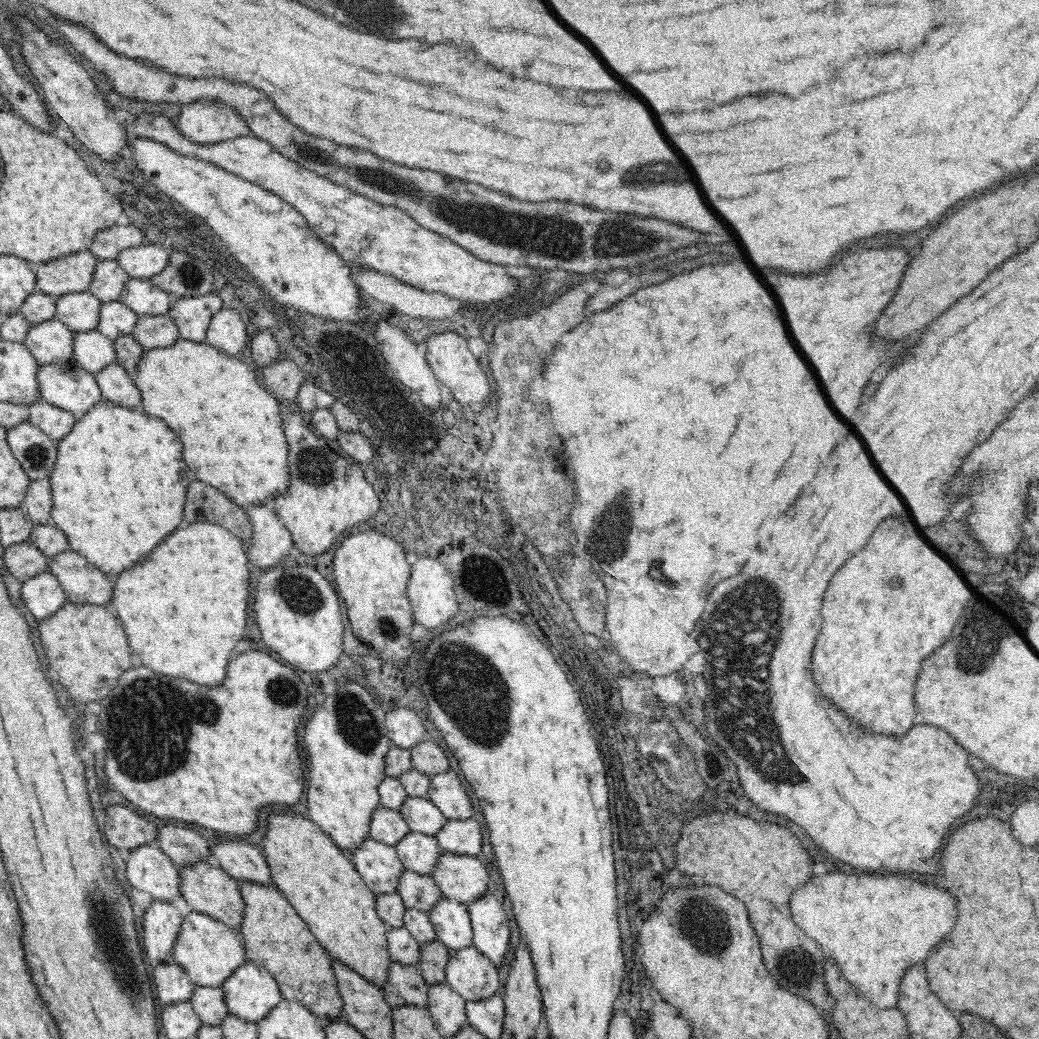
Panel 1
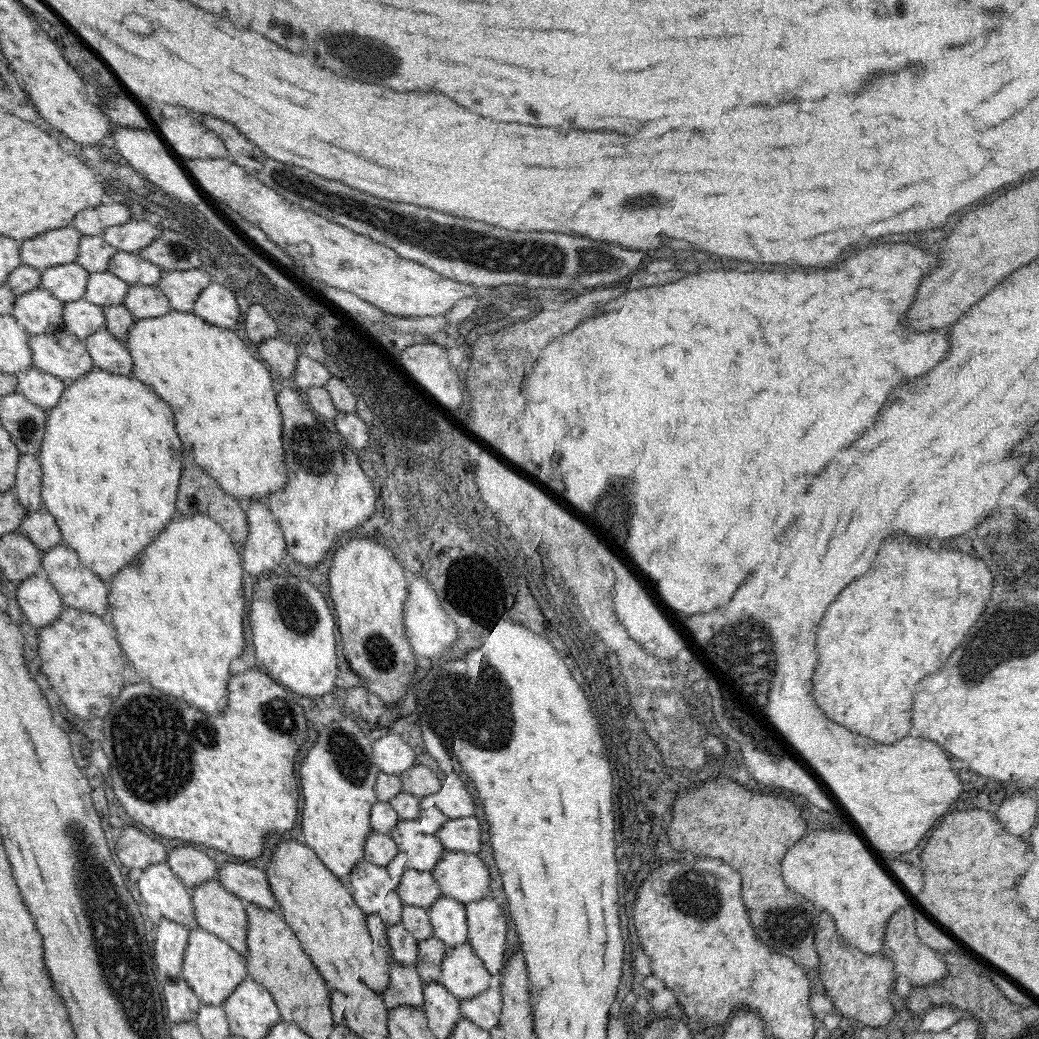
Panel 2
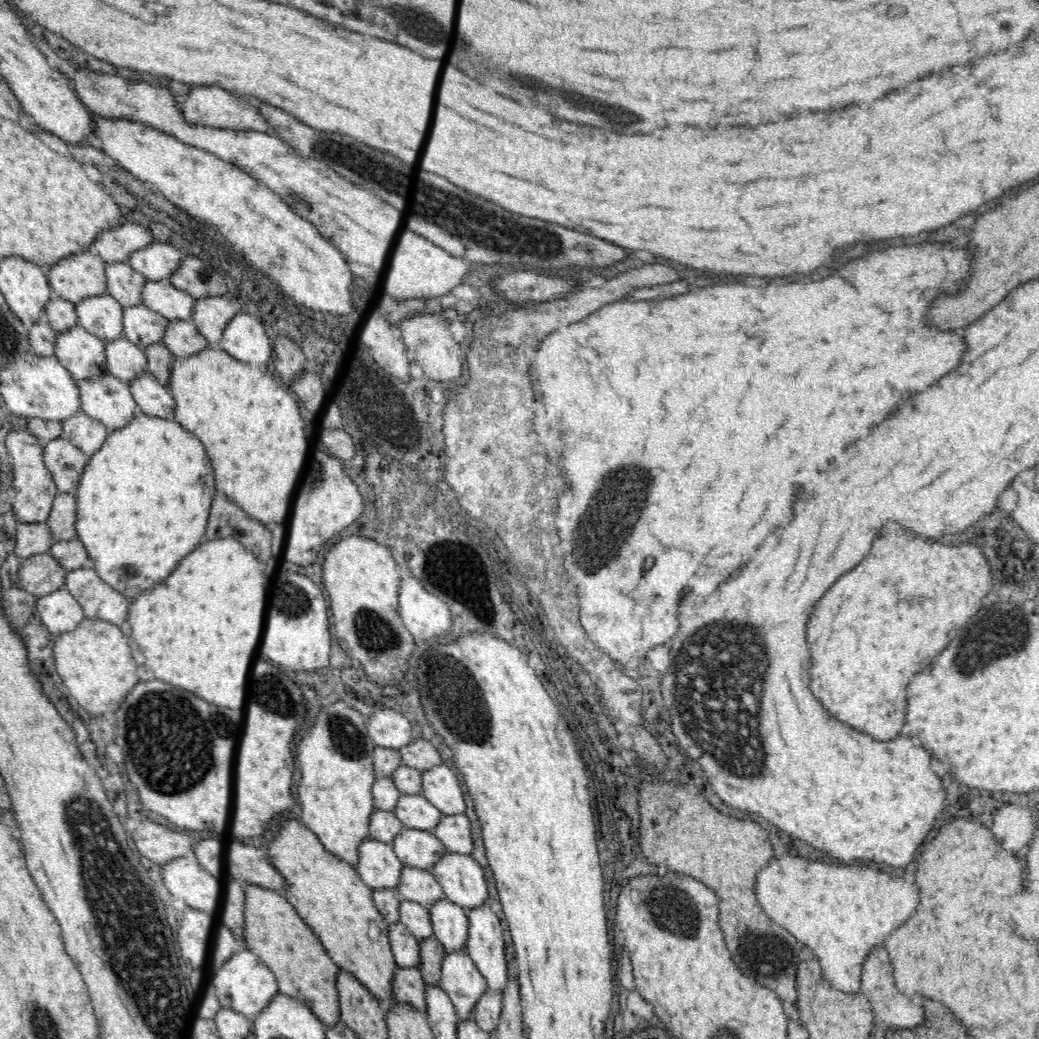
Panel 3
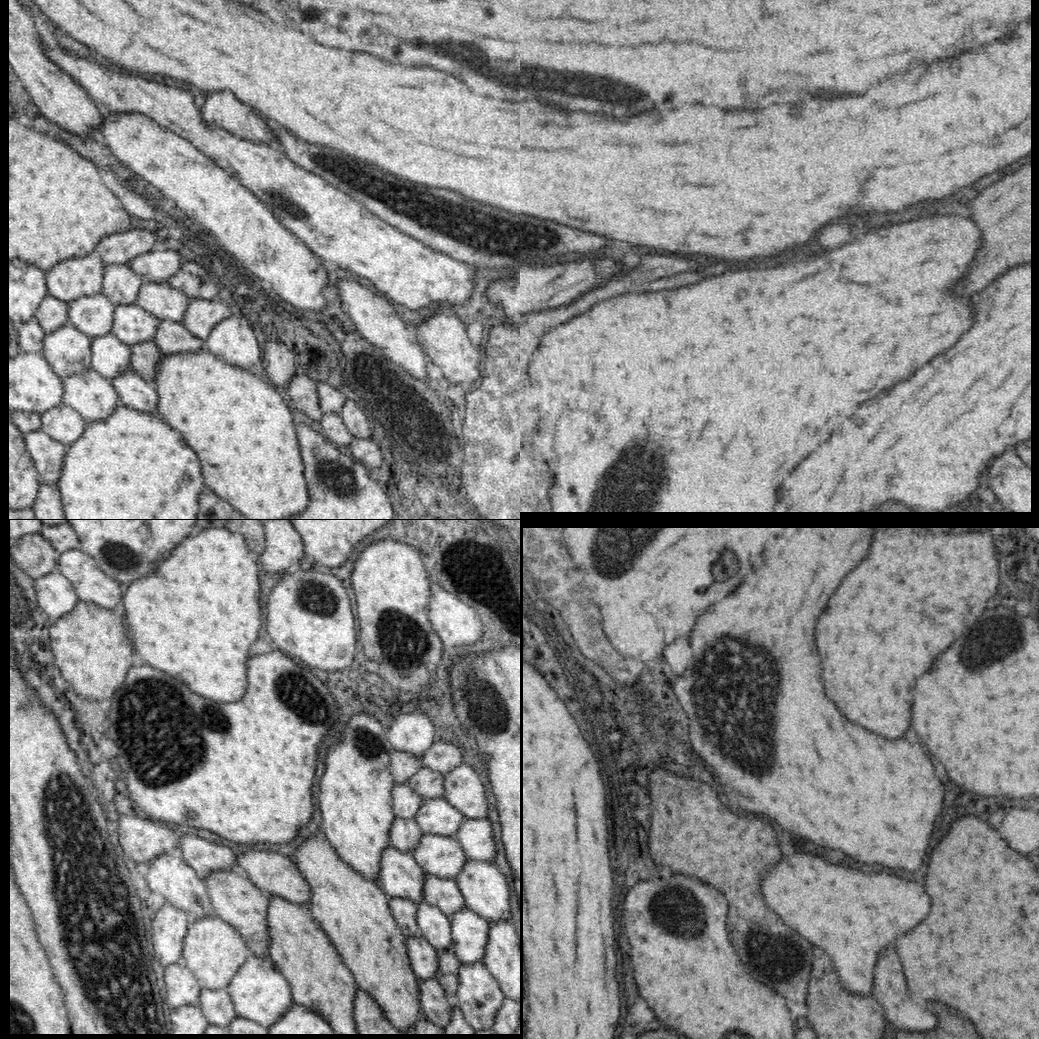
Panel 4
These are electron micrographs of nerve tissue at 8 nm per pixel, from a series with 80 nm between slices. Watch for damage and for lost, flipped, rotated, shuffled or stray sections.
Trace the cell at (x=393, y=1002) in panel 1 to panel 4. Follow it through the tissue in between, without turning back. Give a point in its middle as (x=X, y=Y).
(x=434, y=1003)

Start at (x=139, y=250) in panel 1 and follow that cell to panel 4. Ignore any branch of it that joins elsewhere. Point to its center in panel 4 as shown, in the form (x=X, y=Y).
(x=155, y=266)

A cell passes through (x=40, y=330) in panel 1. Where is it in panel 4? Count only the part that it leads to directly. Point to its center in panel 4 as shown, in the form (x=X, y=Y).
(x=67, y=348)

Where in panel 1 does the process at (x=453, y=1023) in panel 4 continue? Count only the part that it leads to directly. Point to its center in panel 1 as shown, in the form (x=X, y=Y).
(x=447, y=1008)

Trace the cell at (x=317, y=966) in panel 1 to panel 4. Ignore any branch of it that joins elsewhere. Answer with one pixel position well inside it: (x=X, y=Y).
(x=319, y=980)

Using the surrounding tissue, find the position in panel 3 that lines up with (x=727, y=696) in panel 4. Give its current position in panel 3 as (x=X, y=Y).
(x=709, y=692)

